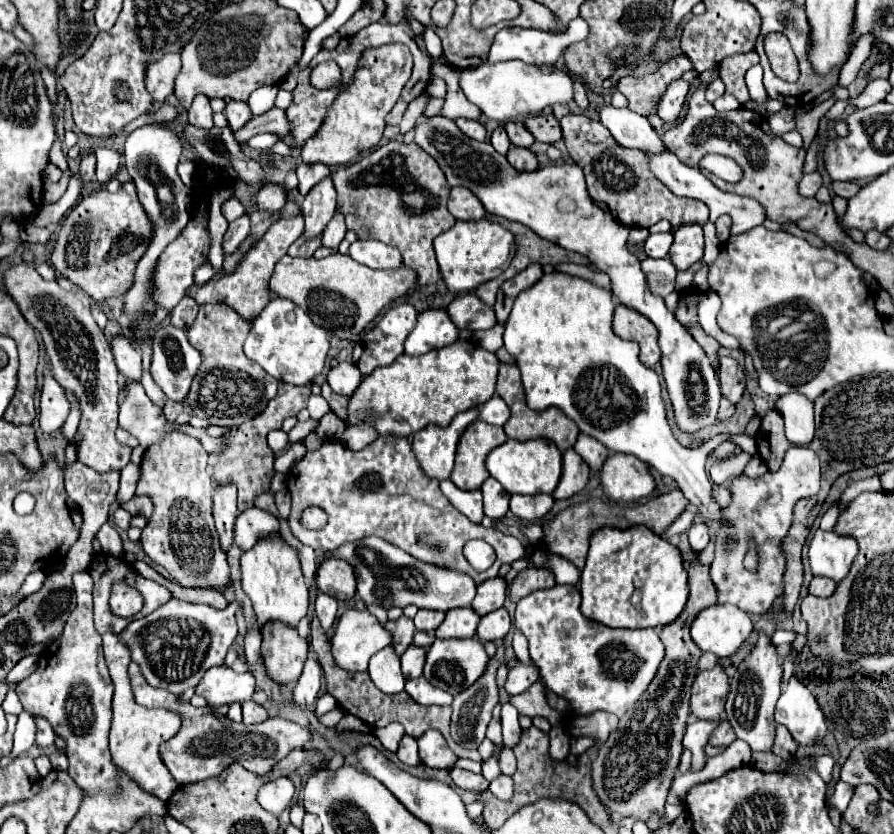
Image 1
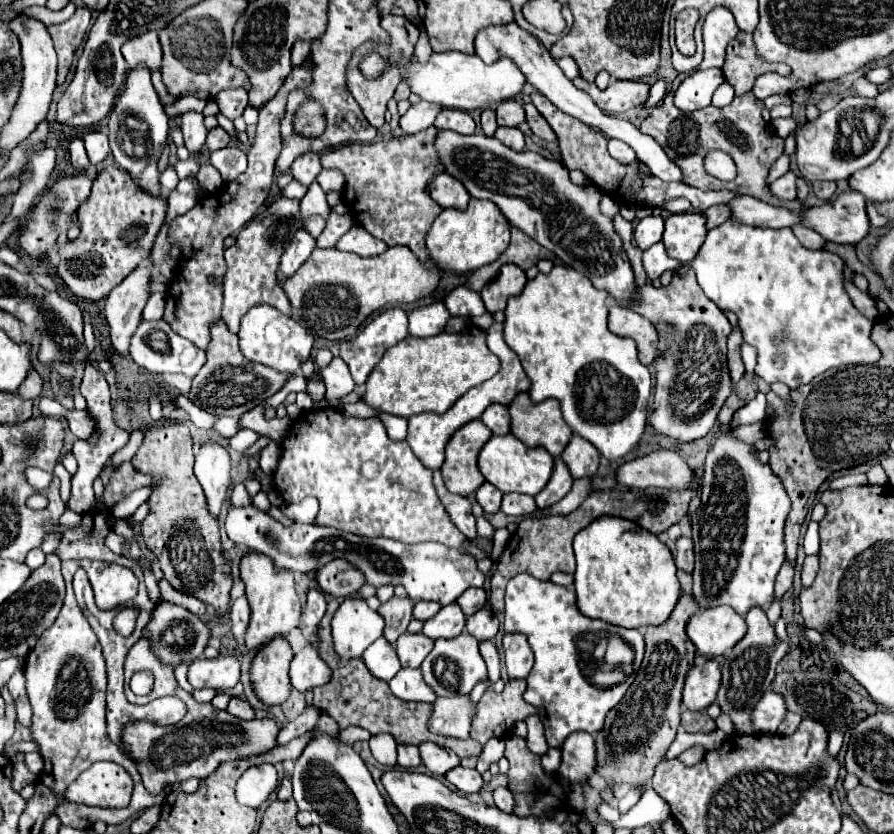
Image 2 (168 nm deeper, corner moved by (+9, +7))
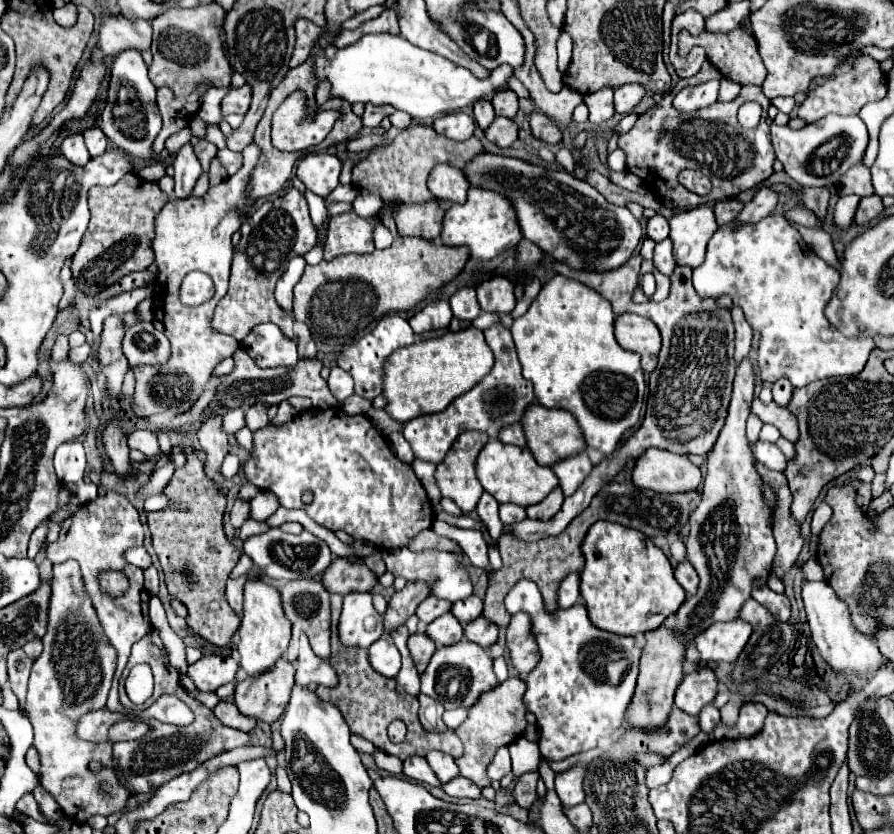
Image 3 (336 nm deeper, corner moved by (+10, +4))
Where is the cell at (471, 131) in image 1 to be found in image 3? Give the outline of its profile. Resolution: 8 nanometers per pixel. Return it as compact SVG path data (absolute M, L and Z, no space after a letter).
M452 113L452 115L442 115L434 121L434 131L438 131L440 135L454 139L454 141L466 141L472 137L474 133L474 119L468 117L466 113Z

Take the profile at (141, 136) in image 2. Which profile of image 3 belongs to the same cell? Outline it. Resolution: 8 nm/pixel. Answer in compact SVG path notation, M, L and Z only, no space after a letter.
M124 51L114 59L110 71L108 101L100 117L104 135L132 161L152 161L156 153L152 143L162 127L162 117L156 107L156 87L148 79L148 67L142 61L140 51Z

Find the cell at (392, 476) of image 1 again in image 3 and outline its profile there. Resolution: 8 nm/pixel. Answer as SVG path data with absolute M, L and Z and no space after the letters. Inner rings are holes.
M330 407L330 409L310 409L306 413L298 413L296 419L292 423L286 423L286 425L266 425L262 429L258 429L254 433L254 455L246 461L244 465L244 471L246 471L246 477L250 483L254 483L258 489L262 491L270 491L278 497L280 505L286 507L286 509L304 509L308 513L308 517L312 517L316 523L324 525L326 529L332 529L332 531L346 531L352 539L358 539L358 541L364 541L364 543L372 543L376 549L398 549L398 547L408 547L414 537L426 529L432 529L432 523L434 523L434 509L432 509L432 503L420 483L420 479L416 477L414 469L410 463L404 463L400 461L394 451L388 447L388 441L386 437L364 417L364 415L346 415L340 407ZM304 493L312 493L312 501L310 503L304 503L302 497Z

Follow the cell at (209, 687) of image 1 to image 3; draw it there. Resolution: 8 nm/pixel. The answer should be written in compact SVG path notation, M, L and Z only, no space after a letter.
M204 655L200 661L188 667L188 677L196 683L200 691L216 691L220 685L234 681L236 671L238 671L238 663L232 657Z

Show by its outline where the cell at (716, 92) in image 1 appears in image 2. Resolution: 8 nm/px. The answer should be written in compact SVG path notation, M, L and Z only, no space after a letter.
M719 68L697 70L689 74L677 88L673 102L683 112L693 112L711 104L711 96L725 82L725 76Z

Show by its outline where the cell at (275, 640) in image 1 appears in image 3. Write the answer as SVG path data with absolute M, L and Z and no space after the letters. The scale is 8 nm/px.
M280 657L272 669L246 677L236 685L236 707L258 721L274 723L286 709L294 687L296 663Z

